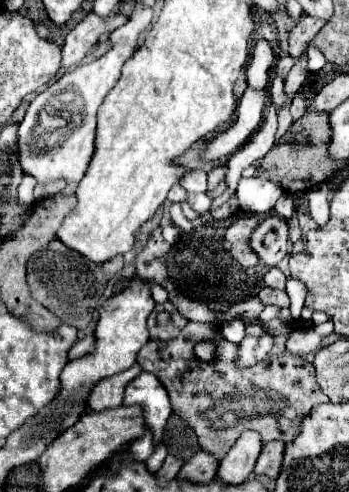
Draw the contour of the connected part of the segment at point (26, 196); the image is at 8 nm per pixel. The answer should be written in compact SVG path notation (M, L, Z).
M24 175L24 181L22 181L20 189L18 189L18 193L20 193L20 203L24 203L24 205L30 205L30 203L34 201L34 197L32 197L32 191L34 191L34 187L36 187L36 181L34 181L32 177Z

